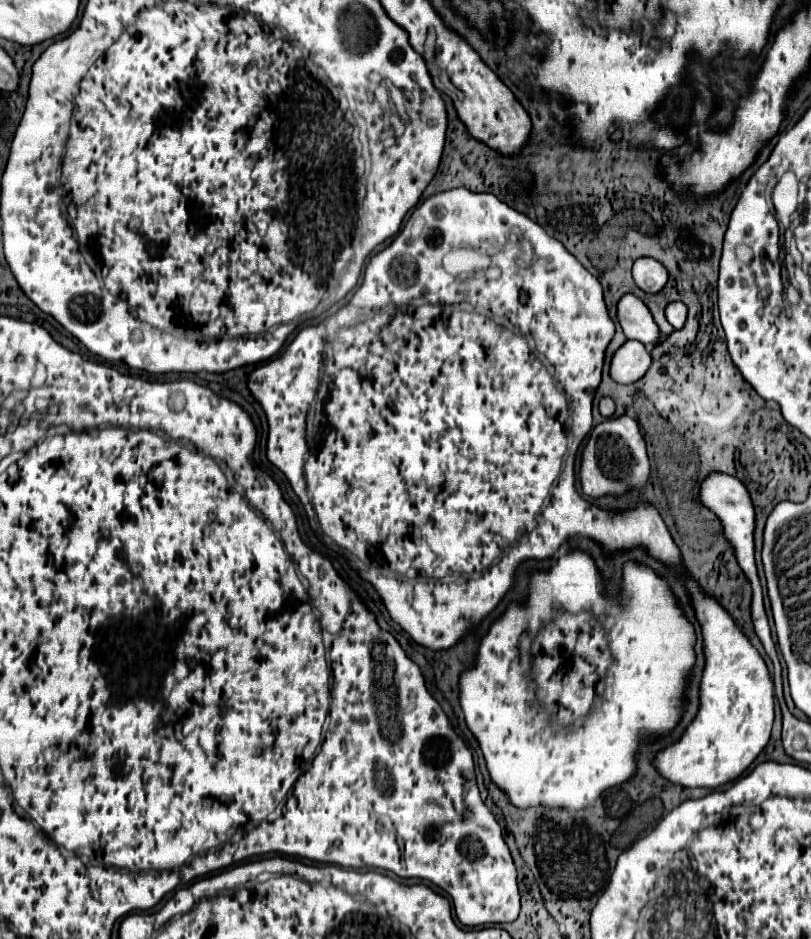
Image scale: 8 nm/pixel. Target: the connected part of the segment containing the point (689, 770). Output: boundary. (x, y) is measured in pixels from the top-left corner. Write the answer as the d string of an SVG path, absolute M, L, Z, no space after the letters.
M694 582L688 586L694 596L694 608L698 622L702 626L704 636L704 654L706 654L706 666L702 674L702 686L700 686L700 710L694 718L694 722L686 728L684 736L676 746L664 748L658 758L654 760L658 772L668 778L670 782L682 784L682 786L706 786L716 788L720 784L726 784L734 778L738 778L752 760L762 752L762 748L770 740L770 730L774 722L774 684L768 674L768 668L760 654L752 648L748 638L736 628L734 620L724 612L724 608L714 600L708 598L700 586Z

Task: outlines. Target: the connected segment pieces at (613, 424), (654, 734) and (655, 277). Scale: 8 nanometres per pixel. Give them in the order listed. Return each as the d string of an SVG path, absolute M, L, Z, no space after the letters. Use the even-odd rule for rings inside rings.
M612 416L594 426L586 438L582 448L582 462L580 462L580 486L582 492L598 498L602 494L622 494L630 486L640 488L650 474L646 444L640 434L638 422L630 416Z
M580 548L566 552L566 555L556 560L556 564L550 570L532 572L528 576L528 598L524 602L510 602L506 606L504 614L490 624L488 632L480 638L474 664L468 670L464 670L460 674L460 680L458 680L458 686L460 686L458 698L460 698L460 708L462 708L462 714L464 714L464 720L466 720L468 730L478 740L478 746L484 754L486 768L490 772L492 782L508 798L508 802L512 806L520 808L520 810L528 810L528 808L534 808L534 806L588 810L588 806L592 806L592 802L596 802L596 798L600 798L600 794L604 794L604 790L608 790L612 786L620 786L620 782L628 782L628 778L632 774L636 774L636 770L638 770L636 756L638 756L638 750L642 746L650 746L650 744L658 742L662 736L670 734L680 724L680 720L686 712L686 704L688 704L686 692L690 690L692 668L696 664L694 646L696 646L694 624L688 620L680 600L672 592L670 582L642 562L636 562L636 560L624 562L620 594L612 596L612 598L604 592L604 580L602 580L602 574L598 572L596 560ZM528 628L532 628L532 632L538 634L538 638L536 638L538 650L536 650L534 660L532 656L522 656L518 652L520 634L524 634ZM596 696L600 696L602 700L594 704Z
M638 258L632 266L632 276L636 286L648 294L660 292L668 280L666 268L654 258Z

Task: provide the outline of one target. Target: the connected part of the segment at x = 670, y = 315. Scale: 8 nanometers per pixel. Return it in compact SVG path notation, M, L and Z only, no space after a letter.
M670 302L666 306L666 320L676 328L680 330L684 326L684 320L686 320L686 306L682 302Z

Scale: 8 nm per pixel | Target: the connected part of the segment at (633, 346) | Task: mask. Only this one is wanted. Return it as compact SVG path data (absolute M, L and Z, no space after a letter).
M626 340L612 356L610 376L618 384L632 384L646 374L650 364L652 358L648 348L642 342Z

